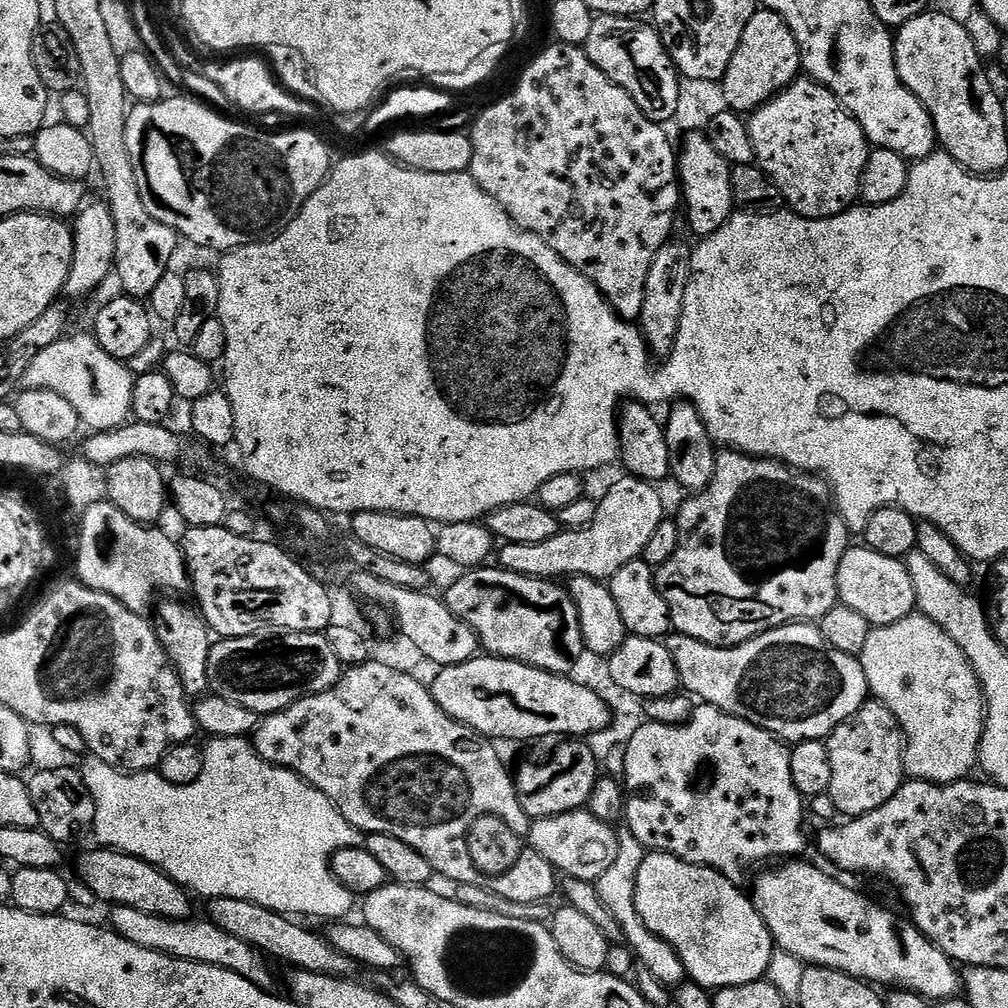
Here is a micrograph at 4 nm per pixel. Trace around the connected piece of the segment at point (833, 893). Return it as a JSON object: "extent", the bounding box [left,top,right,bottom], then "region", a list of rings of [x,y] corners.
{"extent":[750,858,962,1002],"region":[[[792,858],[761,871],[761,876],[756,880],[756,889],[751,889],[750,892],[752,905],[756,907],[758,914],[762,914],[762,922],[766,922],[773,945],[779,951],[794,954],[794,958],[803,960],[805,965],[833,968],[873,986],[893,984],[893,989],[917,992],[929,1002],[948,1000],[955,992],[961,991],[962,976],[957,965],[942,949],[931,944],[915,926],[900,928],[899,922],[882,905],[859,896],[842,881],[835,880],[822,869],[815,868],[812,864],[803,864],[804,862],[803,859]]]}

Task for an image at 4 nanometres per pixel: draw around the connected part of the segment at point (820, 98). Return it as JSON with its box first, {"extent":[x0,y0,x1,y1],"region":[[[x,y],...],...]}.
{"extent":[746,78,870,220],"region":[[[797,78],[793,80],[783,92],[773,96],[768,103],[763,104],[763,106],[751,113],[751,115],[747,117],[746,125],[748,127],[748,133],[750,134],[750,140],[754,146],[754,154],[756,155],[755,163],[775,182],[778,186],[778,190],[784,196],[785,205],[787,205],[791,211],[795,212],[796,215],[804,216],[808,220],[821,220],[827,216],[842,214],[847,208],[851,208],[857,203],[860,194],[862,170],[866,164],[870,145],[867,138],[864,137],[862,126],[858,126],[858,122],[855,118],[841,106],[838,102],[838,98],[829,88],[824,87],[822,84],[817,84],[816,81],[811,78]]]}

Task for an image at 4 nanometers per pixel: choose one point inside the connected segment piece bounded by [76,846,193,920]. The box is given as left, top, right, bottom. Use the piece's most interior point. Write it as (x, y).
(121, 880)

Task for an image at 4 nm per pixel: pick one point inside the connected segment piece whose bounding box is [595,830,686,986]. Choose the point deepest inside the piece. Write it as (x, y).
(616, 887)

